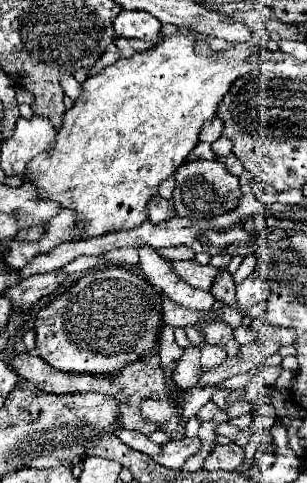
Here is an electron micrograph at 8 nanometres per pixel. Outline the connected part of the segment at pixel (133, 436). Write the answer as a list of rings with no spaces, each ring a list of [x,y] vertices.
[[[117,428],[117,430],[115,430],[115,436],[117,436],[123,444],[127,444],[129,448],[139,450],[139,452],[143,452],[143,454],[147,454],[147,456],[153,456],[153,454],[159,452],[159,444],[149,442],[149,440],[145,438],[145,434],[141,434],[141,432],[137,432],[137,430]]]

